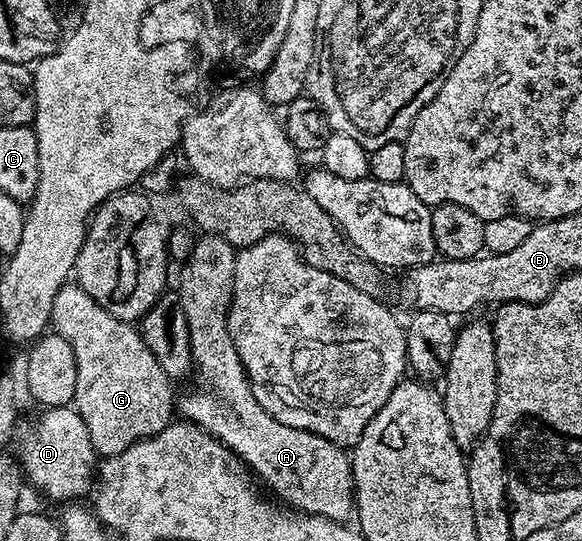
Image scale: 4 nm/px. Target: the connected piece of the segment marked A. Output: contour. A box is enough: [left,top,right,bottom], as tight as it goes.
[178,233,354,523]

